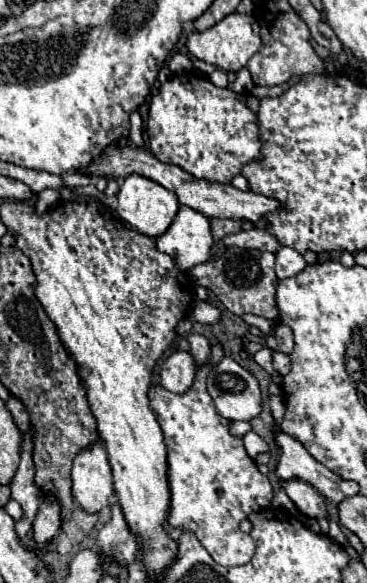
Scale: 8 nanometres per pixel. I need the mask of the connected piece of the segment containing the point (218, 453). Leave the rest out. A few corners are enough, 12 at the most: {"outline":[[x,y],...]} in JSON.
{"outline":[[212,342],[188,392],[152,384],[168,450],[166,526],[194,532],[214,562],[242,566],[240,530],[270,508],[230,420],[210,402]]}

